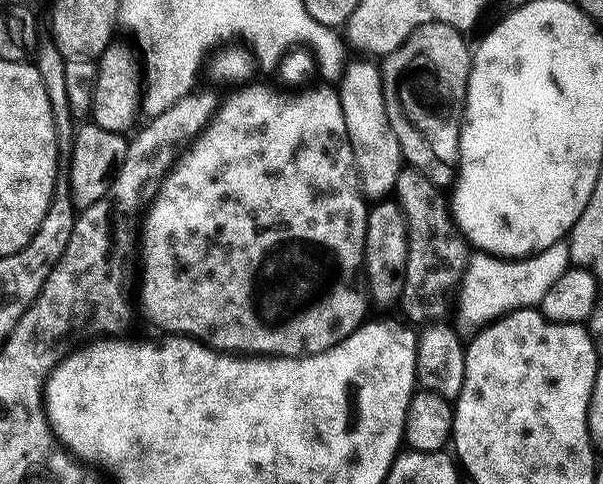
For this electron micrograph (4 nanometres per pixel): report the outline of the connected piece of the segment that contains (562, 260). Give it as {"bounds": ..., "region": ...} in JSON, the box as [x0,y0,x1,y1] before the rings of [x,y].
{"bounds":[457,242,571,326],"region":[[[560,242],[545,250],[522,258],[500,258],[490,254],[475,254],[467,261],[467,269],[457,289],[459,316],[467,324],[486,326],[492,320],[515,312],[518,308],[538,305],[545,290],[561,278],[571,264],[570,243]]]}

